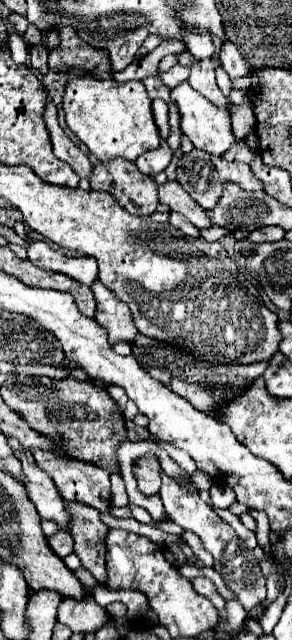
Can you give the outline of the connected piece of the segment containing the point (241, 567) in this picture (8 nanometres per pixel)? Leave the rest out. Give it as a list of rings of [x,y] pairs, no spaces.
[[[161,474],[161,500],[163,500],[163,506],[165,506],[165,512],[171,516],[171,520],[175,524],[179,524],[181,528],[185,530],[191,530],[193,534],[197,534],[205,546],[205,550],[209,550],[215,558],[215,570],[223,576],[227,588],[231,592],[235,592],[235,600],[243,604],[243,608],[249,612],[253,610],[255,606],[265,604],[265,598],[267,598],[267,588],[265,588],[265,576],[259,568],[259,562],[253,558],[253,552],[243,544],[243,540],[237,536],[237,532],[221,520],[221,516],[209,508],[197,492],[187,492],[185,488],[177,486],[177,482],[173,478],[169,478],[167,474]]]

